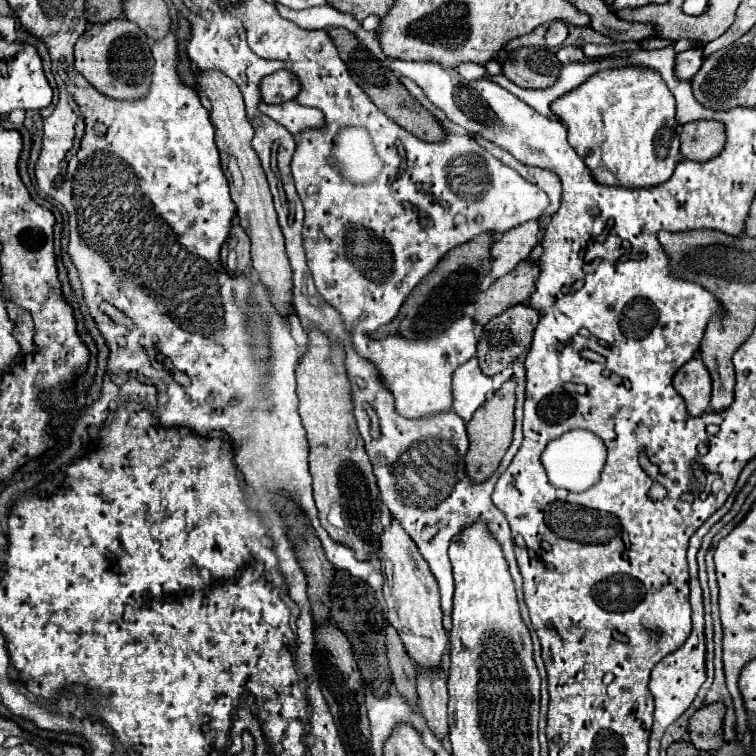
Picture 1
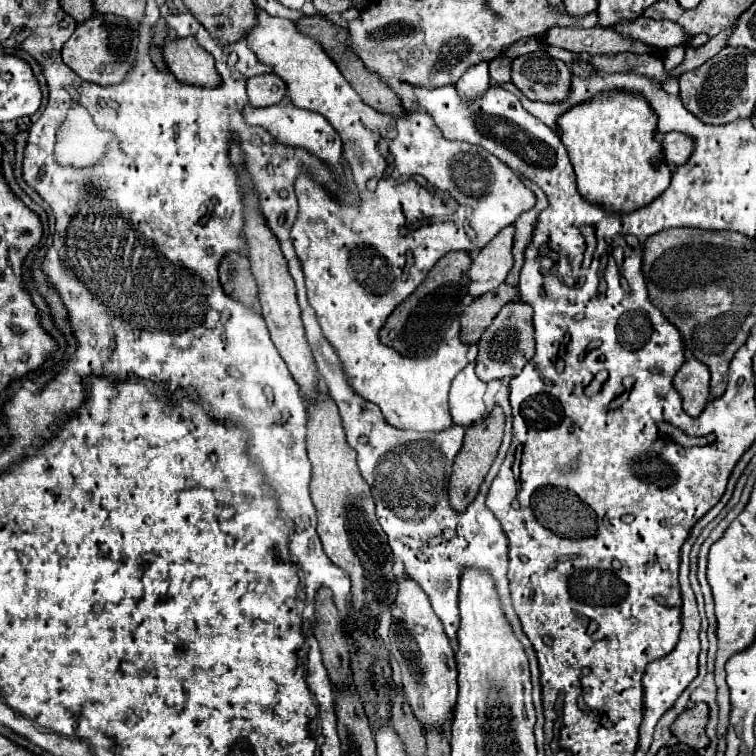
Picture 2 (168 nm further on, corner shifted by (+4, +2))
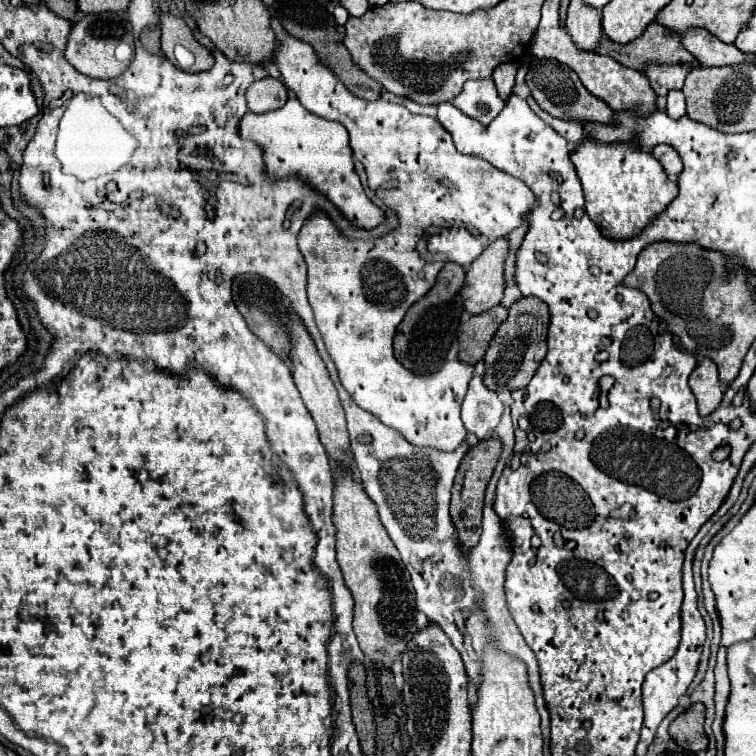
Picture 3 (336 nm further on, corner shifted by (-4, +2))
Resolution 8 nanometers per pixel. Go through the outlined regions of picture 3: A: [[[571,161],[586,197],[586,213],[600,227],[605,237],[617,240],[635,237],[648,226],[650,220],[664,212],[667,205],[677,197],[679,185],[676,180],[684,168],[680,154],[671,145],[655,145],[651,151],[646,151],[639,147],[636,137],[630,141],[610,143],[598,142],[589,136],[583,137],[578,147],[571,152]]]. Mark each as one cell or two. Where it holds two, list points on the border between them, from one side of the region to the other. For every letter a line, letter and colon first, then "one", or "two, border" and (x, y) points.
A: two, border (650, 151), (663, 167), (663, 170), (675, 181)

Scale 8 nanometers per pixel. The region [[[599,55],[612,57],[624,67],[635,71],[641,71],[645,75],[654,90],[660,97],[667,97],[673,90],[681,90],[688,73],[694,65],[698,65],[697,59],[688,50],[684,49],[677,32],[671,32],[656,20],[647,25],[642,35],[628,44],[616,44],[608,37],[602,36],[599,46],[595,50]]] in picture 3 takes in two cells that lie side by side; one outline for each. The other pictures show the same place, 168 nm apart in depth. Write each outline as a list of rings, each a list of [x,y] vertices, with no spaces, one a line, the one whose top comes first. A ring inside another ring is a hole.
[[[656,20],[647,25],[642,35],[639,35],[635,40],[628,44],[616,44],[609,40],[608,37],[602,36],[599,46],[595,50],[599,55],[612,57],[624,67],[629,67],[635,71],[645,69],[648,63],[672,65],[676,63],[698,65],[697,59],[688,50],[684,49],[677,32],[671,32],[663,25],[660,25]]]
[[[648,63],[641,72],[645,75],[654,90],[660,97],[667,97],[673,90],[681,90],[693,64],[676,63],[672,65]]]

